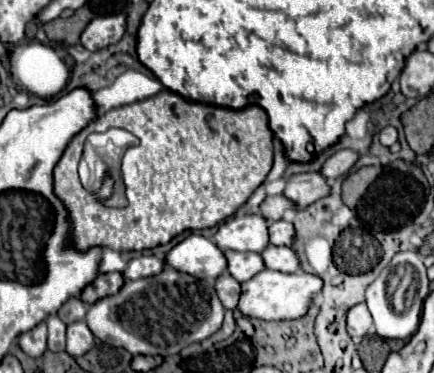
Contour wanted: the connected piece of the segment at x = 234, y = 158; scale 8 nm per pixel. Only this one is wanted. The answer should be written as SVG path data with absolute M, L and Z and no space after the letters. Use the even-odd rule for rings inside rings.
M164 89L150 99L98 115L74 135L54 167L54 191L70 211L74 245L80 251L94 245L140 251L168 243L188 229L214 227L234 215L266 179L272 161L274 137L264 109L258 105L244 109L206 105ZM110 127L126 129L140 139L140 145L130 147L122 161L130 203L120 209L106 207L92 191L82 187L78 177L78 161L86 137Z

